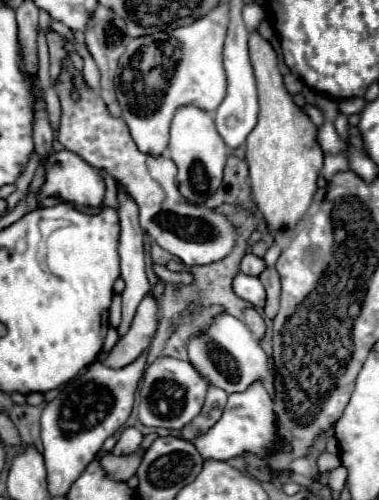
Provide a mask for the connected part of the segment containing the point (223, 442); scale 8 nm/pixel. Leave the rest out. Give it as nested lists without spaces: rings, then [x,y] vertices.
[[[260,381],[252,383],[242,393],[232,393],[228,397],[228,405],[226,405],[220,421],[216,425],[212,425],[206,433],[190,439],[190,443],[194,443],[194,447],[198,447],[198,453],[204,459],[220,459],[220,461],[228,461],[228,459],[240,457],[244,453],[252,453],[252,455],[266,459],[270,453],[274,453],[278,449],[290,451],[290,443],[286,443],[274,427],[274,401],[266,393],[266,389],[262,387]]]

